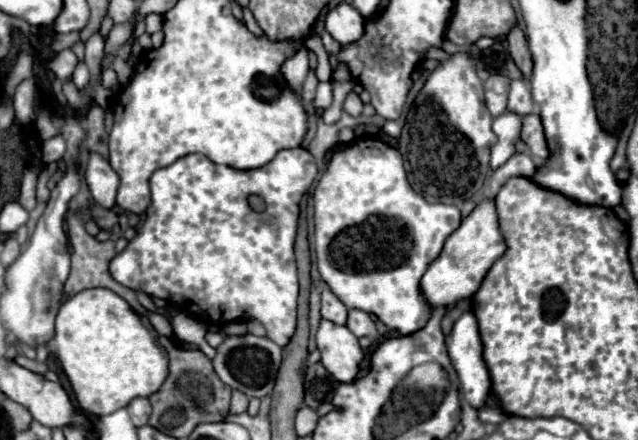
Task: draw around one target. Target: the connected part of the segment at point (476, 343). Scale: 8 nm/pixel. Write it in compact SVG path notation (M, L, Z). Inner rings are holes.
M466 311L454 323L452 333L446 337L446 347L460 377L460 387L468 403L476 409L484 407L490 393L490 375L482 359L482 341L474 313Z

